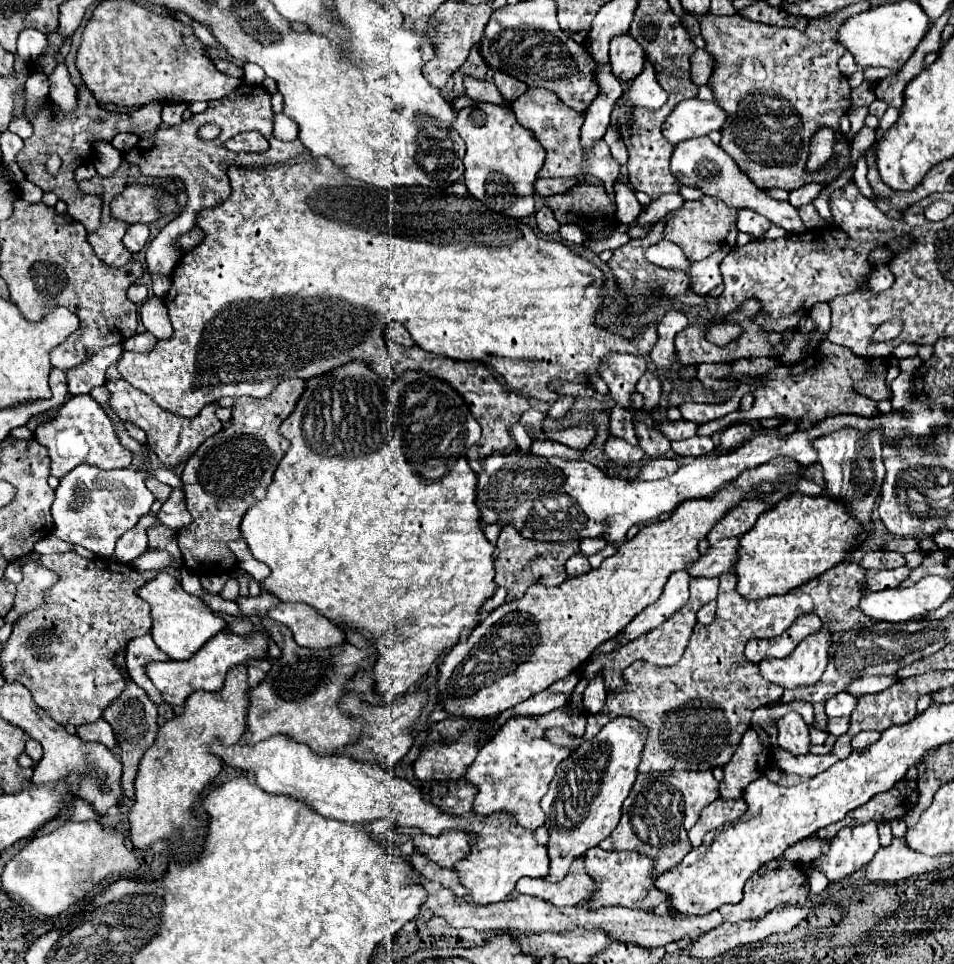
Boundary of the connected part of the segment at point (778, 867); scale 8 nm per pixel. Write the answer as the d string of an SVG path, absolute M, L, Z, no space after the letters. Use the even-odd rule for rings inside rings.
M779 859L779 861L769 861L761 869L757 869L751 875L751 879L747 879L745 889L743 889L743 899L739 903L735 903L735 905L727 903L727 905L719 907L719 913L723 915L725 921L737 923L737 921L761 919L761 917L772 911L773 907L777 907L779 903L801 903L807 897L809 881L803 875L803 871L799 869L799 865L793 865L793 863L787 863L785 859ZM761 869L765 869L765 872L759 874Z

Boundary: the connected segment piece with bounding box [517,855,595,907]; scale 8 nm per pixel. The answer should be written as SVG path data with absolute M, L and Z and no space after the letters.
M583 855L577 857L569 869L569 875L563 881L547 881L547 879L531 879L523 877L517 883L517 891L525 895L533 895L545 901L551 901L553 905L567 907L567 905L577 905L593 895L595 889L595 879L587 873Z

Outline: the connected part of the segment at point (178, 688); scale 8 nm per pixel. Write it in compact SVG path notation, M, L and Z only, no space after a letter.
M253 631L249 635L235 635L235 633L217 633L195 657L189 661L165 661L165 663L151 663L147 665L147 675L155 683L155 687L161 691L163 699L167 699L171 705L185 705L187 697L195 691L219 691L223 687L223 681L229 673L229 669L237 665L249 665L255 659L263 659L269 649L269 635L263 631Z

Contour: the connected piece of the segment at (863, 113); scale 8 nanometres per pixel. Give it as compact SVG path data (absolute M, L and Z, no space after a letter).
M851 107L848 111L849 120L851 122L850 131L845 138L851 143L856 133L864 126L865 118L868 115L868 107Z

